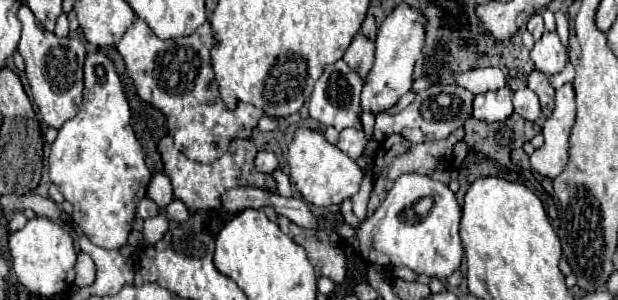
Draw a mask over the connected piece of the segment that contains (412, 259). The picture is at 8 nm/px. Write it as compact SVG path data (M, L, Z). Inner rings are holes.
M402 174L394 182L386 200L372 214L372 218L366 218L358 226L340 222L336 226L336 232L342 238L356 238L360 244L360 254L372 264L408 266L416 274L428 274L444 280L454 270L458 270L462 262L464 250L458 234L460 218L462 218L462 210L456 200L456 194L446 184L436 182L430 176L422 176L422 174ZM422 196L432 198L434 206L426 218L416 218L410 206Z

